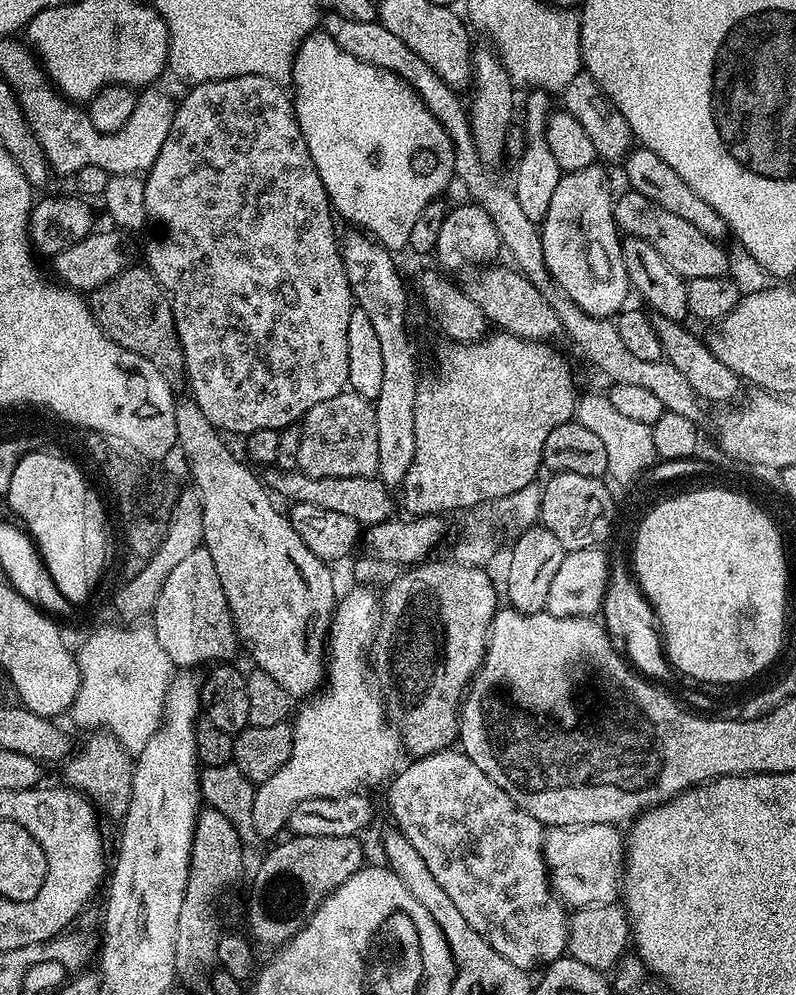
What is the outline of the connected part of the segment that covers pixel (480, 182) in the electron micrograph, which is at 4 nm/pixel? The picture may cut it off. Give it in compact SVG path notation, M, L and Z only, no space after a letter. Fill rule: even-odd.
M328 10L322 16L322 31L346 54L354 54L354 58L362 58L362 62L370 62L370 66L378 66L384 70L390 70L395 76L400 76L408 85L420 95L420 101L438 118L440 125L446 130L446 134L452 139L452 149L454 150L454 176L457 181L464 183L464 188L469 192L471 199L480 205L486 214L490 214L490 222L500 235L500 243L505 253L512 255L511 263L516 271L520 272L554 306L554 314L558 314L558 322L563 335L572 339L572 344L601 372L604 376L609 376L612 384L629 384L630 386L642 386L645 390L651 390L659 400L665 412L683 414L685 418L700 422L703 421L705 405L700 396L690 386L690 381L680 373L677 368L666 359L658 359L654 362L642 362L642 358L634 358L634 353L623 344L622 338L618 338L618 330L611 319L603 316L587 316L583 310L565 294L561 288L556 287L552 281L552 273L549 272L544 261L544 251L542 250L542 240L537 221L526 218L526 213L522 211L521 204L518 203L516 192L511 183L499 180L495 176L493 169L482 162L478 150L474 146L472 137L472 126L470 123L470 112L460 101L461 93L457 89L451 88L402 38L390 34L386 26L382 26L376 20L370 22L350 22L350 18L342 18L334 10Z

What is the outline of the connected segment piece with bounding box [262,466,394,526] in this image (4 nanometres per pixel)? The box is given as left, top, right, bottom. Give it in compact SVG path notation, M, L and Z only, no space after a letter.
M275 466L267 469L262 479L265 488L277 497L285 496L292 504L313 504L322 506L322 510L334 510L337 514L346 514L354 518L361 526L381 524L393 519L392 496L389 485L384 484L375 475L364 477L310 477L306 473L293 470L284 471Z

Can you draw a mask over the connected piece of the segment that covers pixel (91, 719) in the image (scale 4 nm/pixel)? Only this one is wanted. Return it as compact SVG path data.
M132 622L129 623L127 626L120 626L124 628L100 628L97 632L92 632L89 634L88 637L84 640L84 645L81 646L80 652L79 648L78 651L75 653L76 657L76 665L78 666L78 670L80 671L80 685L78 686L78 692L76 697L72 702L72 706L70 709L70 717L72 716L72 720L76 724L81 724L84 727L84 730L103 730L109 732L110 734L114 734L114 738L118 738L118 742L122 745L123 748L130 754L139 754L140 751L146 747L146 742L150 742L150 738L154 738L154 734L158 730L158 726L160 725L160 719L162 718L162 714L164 713L164 703L166 702L166 690L170 686L170 682L172 681L174 675L174 665L170 662L170 658L166 654L166 650L162 650L162 646L158 646L158 638L156 637L156 631L152 629L151 623L148 622Z

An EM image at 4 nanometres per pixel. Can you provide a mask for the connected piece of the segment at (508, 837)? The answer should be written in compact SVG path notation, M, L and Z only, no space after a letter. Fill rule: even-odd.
M435 752L413 759L411 763L409 768L401 767L387 785L391 823L399 828L410 846L418 850L438 886L446 890L466 922L470 922L498 954L514 962L514 966L540 970L560 959L568 947L570 916L548 883L548 864L544 861L545 825L519 808L498 782L490 782L465 752Z

